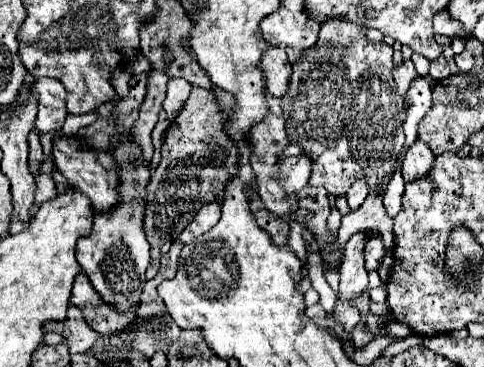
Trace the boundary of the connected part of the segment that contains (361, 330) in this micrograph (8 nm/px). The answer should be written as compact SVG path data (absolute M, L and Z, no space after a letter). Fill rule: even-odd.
M361 321L359 327L355 327L355 335L353 335L355 347L361 349L361 347L365 347L367 343L371 343L373 339L375 339L375 335L371 335L371 333L367 331L367 327L365 327L365 321Z

